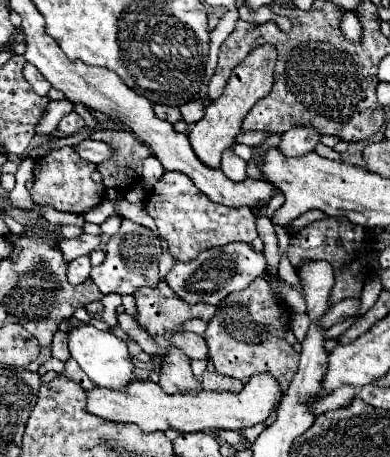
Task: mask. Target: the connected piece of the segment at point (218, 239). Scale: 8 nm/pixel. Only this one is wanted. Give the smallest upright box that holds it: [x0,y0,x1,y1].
[145,172,257,262]

